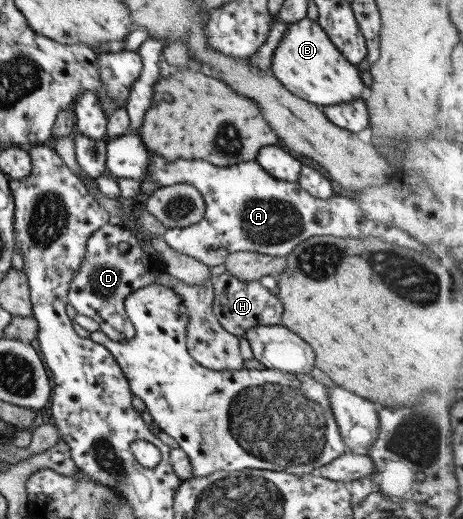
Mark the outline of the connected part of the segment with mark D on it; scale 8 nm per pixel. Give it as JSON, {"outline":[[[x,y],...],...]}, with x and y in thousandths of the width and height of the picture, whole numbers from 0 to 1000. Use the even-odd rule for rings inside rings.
{"outline":[[[220,434],[192,451],[184,476],[186,486],[168,524],[153,539],[143,578],[166,605],[201,615],[214,626],[214,642],[225,644],[238,657],[283,655],[292,638],[266,597],[266,578],[294,557],[317,551],[313,530],[326,522],[326,514],[348,514],[352,507],[302,480],[287,449],[263,434]],[[257,468],[274,468],[270,487],[257,484]]]}

